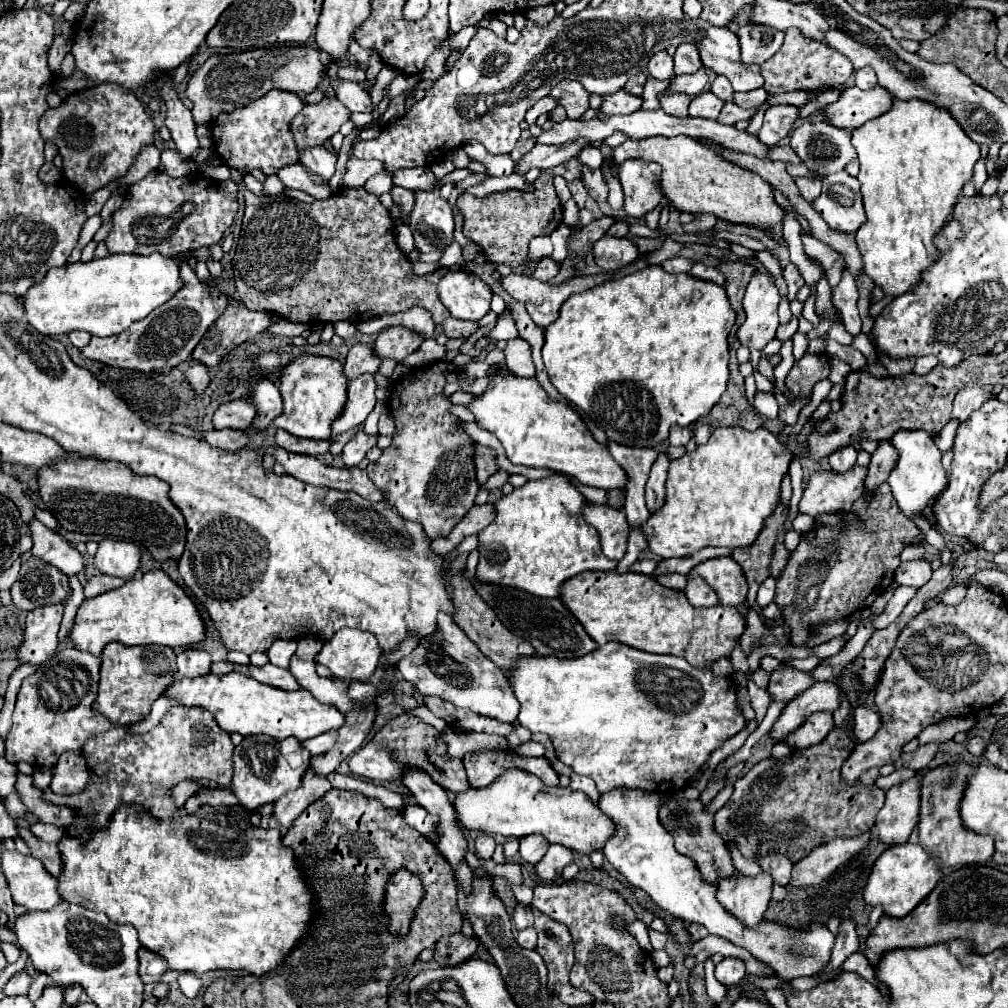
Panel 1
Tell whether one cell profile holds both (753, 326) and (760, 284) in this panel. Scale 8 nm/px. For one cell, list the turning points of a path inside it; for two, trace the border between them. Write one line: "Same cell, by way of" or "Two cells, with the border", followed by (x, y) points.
Same cell, by way of (752, 303)

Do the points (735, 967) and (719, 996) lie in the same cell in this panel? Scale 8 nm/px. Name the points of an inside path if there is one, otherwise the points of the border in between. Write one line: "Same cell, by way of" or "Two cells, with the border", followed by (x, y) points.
Two cells, with the border (715, 965), (716, 969), (714, 974), (716, 976), (716, 980), (718, 980), (718, 982), (721, 982), (724, 986), (727, 987)

